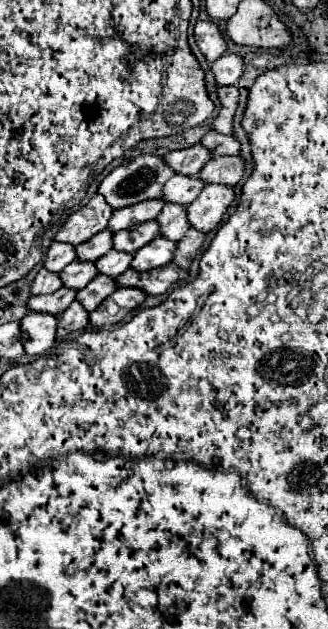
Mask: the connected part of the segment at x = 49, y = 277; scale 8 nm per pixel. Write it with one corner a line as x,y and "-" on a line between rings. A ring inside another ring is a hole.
40,270
30,286
30,294
32,296
38,296
38,294
52,294
56,292
58,288
62,288
62,284
58,282
58,276
56,274
50,274
48,270

